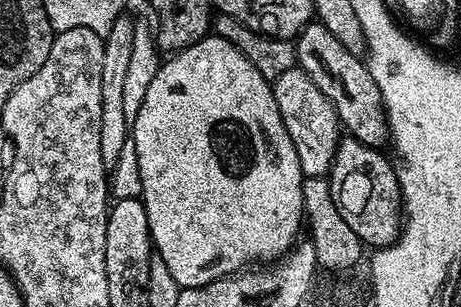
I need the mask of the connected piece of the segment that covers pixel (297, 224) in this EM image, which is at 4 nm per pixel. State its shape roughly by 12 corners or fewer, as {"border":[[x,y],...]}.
{"border":[[228,39],[159,64],[132,118],[184,289],[286,256],[304,174]]}

